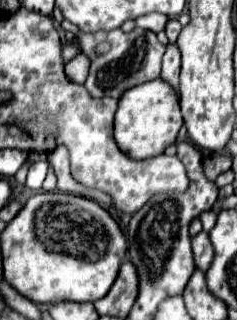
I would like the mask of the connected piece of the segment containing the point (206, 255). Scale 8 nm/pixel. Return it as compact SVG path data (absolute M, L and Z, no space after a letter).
M201 231L197 237L193 237L193 253L195 253L197 269L207 271L211 261L213 261L215 249L213 249L213 243L211 243L211 239L209 239L209 235L205 231Z

